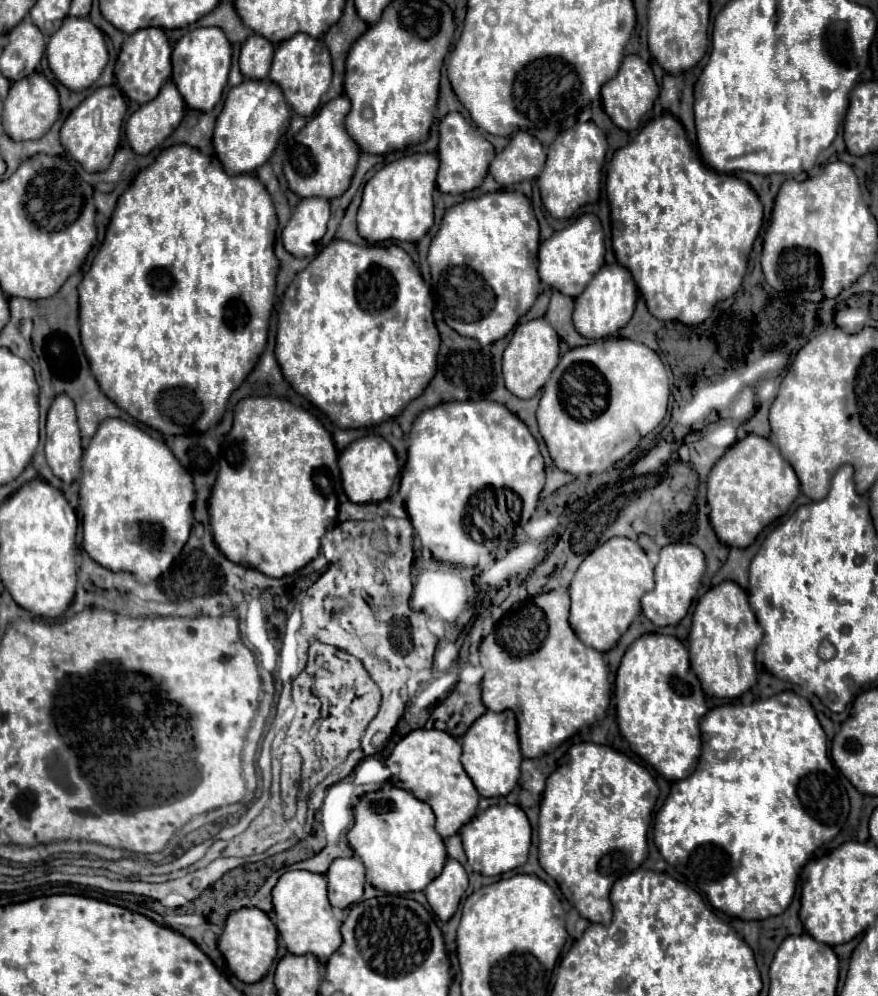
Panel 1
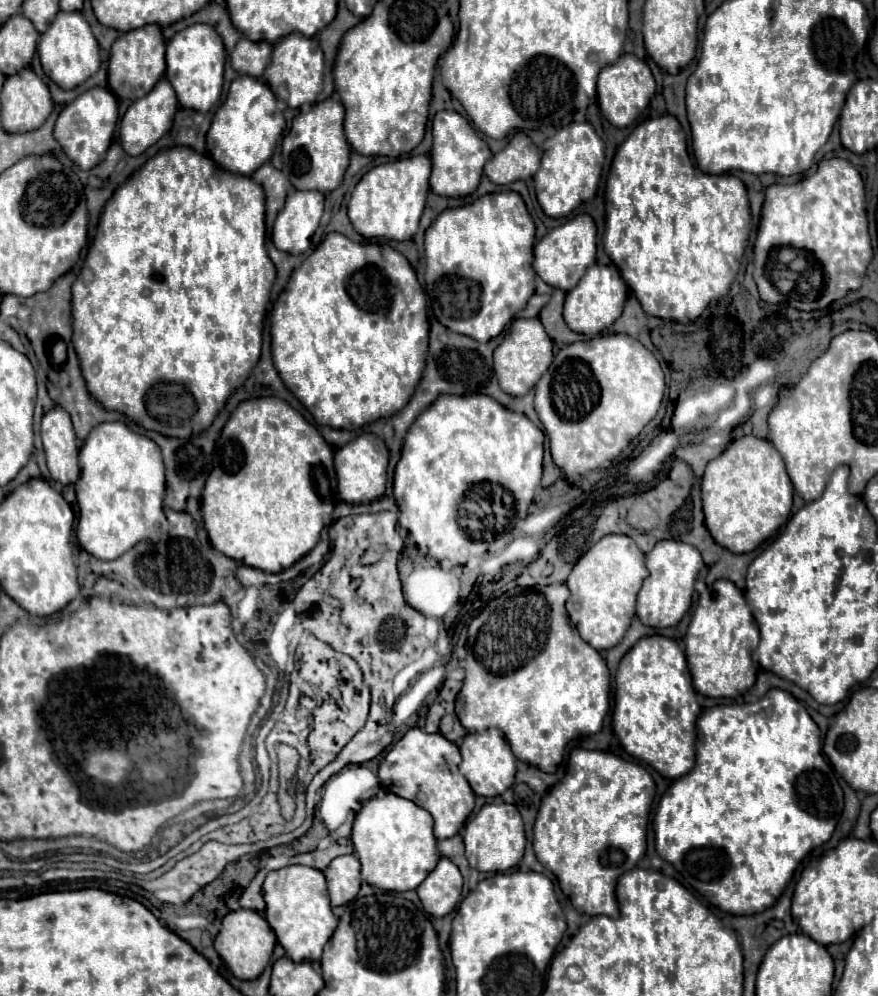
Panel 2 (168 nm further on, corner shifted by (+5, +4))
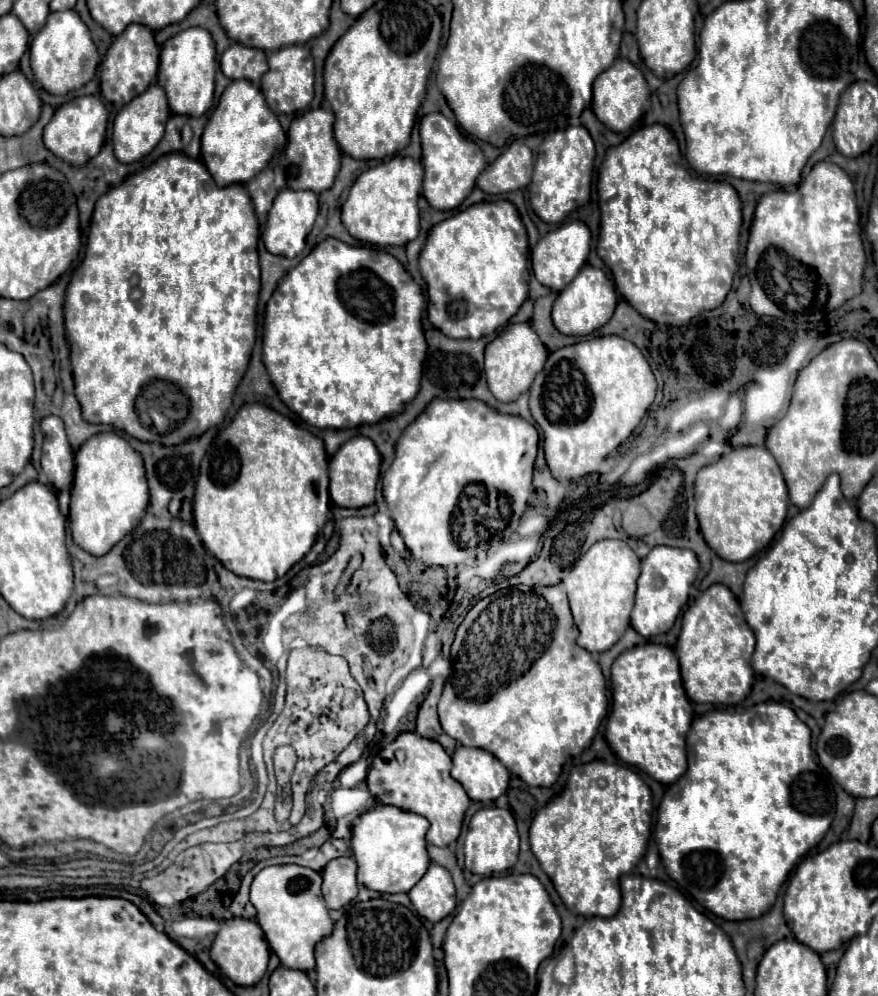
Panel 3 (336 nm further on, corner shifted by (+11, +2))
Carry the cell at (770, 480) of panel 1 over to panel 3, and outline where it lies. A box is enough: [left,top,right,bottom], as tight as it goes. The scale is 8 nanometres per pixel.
[695,446,787,562]

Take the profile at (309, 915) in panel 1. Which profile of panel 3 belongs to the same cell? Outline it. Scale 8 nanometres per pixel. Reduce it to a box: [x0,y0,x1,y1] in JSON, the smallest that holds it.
[251,864,333,972]

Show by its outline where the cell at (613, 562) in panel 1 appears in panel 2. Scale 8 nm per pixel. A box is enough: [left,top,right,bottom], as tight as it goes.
[565,534,645,650]

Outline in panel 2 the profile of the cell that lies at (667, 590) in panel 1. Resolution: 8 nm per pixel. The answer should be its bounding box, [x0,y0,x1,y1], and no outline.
[637,540,703,628]

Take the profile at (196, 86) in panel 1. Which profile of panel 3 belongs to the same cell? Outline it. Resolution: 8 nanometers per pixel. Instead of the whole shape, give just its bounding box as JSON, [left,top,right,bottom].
[157,28,215,116]

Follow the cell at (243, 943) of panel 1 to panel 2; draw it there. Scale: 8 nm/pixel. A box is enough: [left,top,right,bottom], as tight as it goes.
[215,908,275,980]

